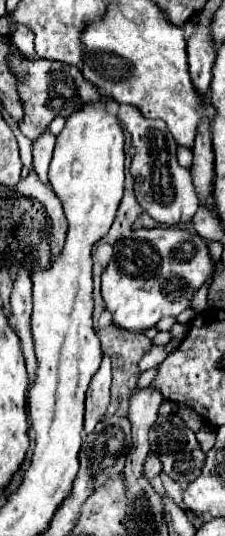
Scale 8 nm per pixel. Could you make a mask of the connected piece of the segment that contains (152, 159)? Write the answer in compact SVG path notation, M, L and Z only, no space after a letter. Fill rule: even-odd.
M120 105L118 111L120 121L132 135L132 145L136 149L132 159L132 175L134 175L134 191L142 209L156 219L158 223L166 223L170 227L178 227L178 223L188 223L198 211L198 197L192 185L192 175L184 167L178 165L176 159L176 141L170 131L164 131L164 121L146 119L142 111L134 105Z

